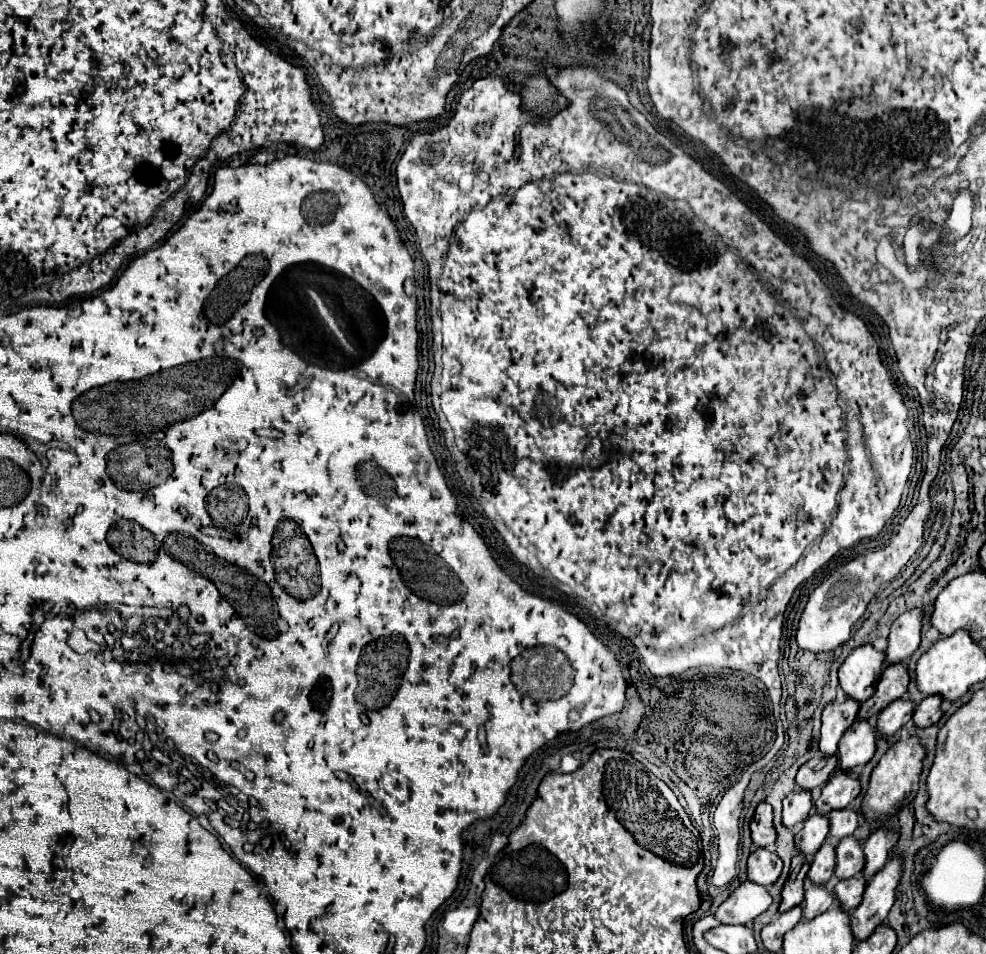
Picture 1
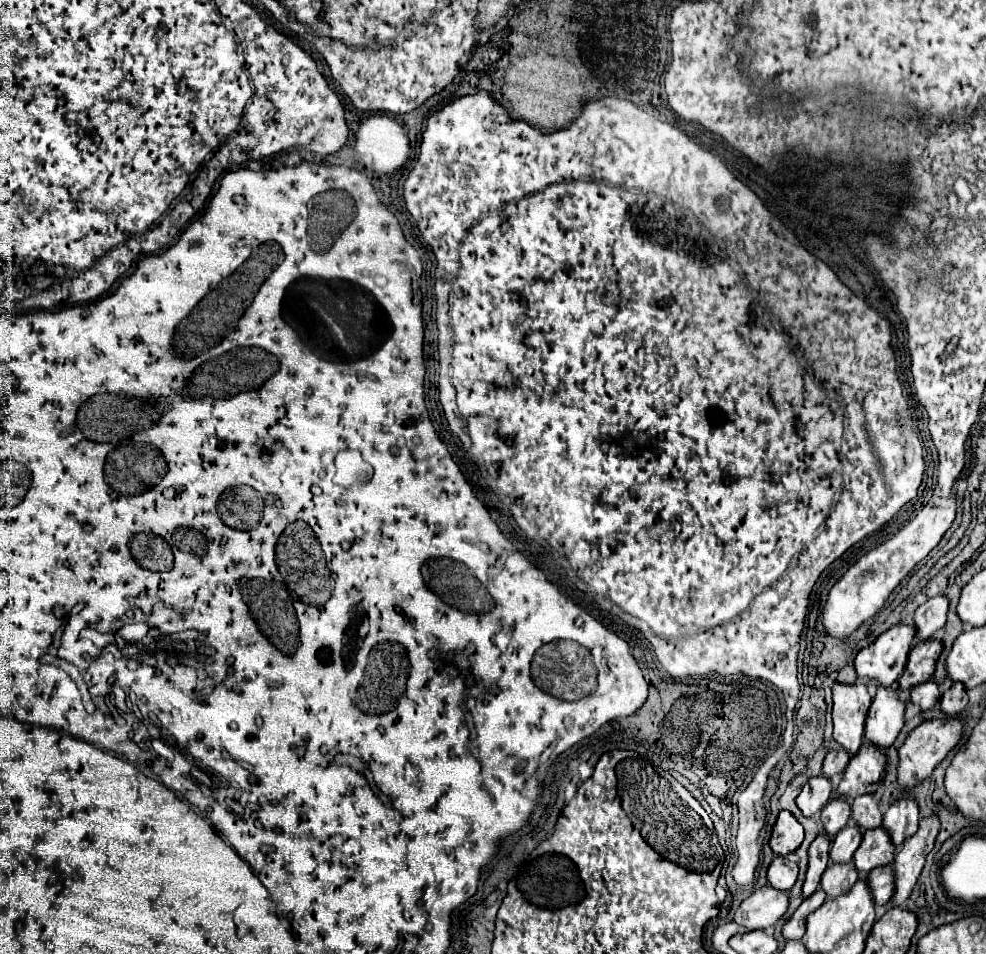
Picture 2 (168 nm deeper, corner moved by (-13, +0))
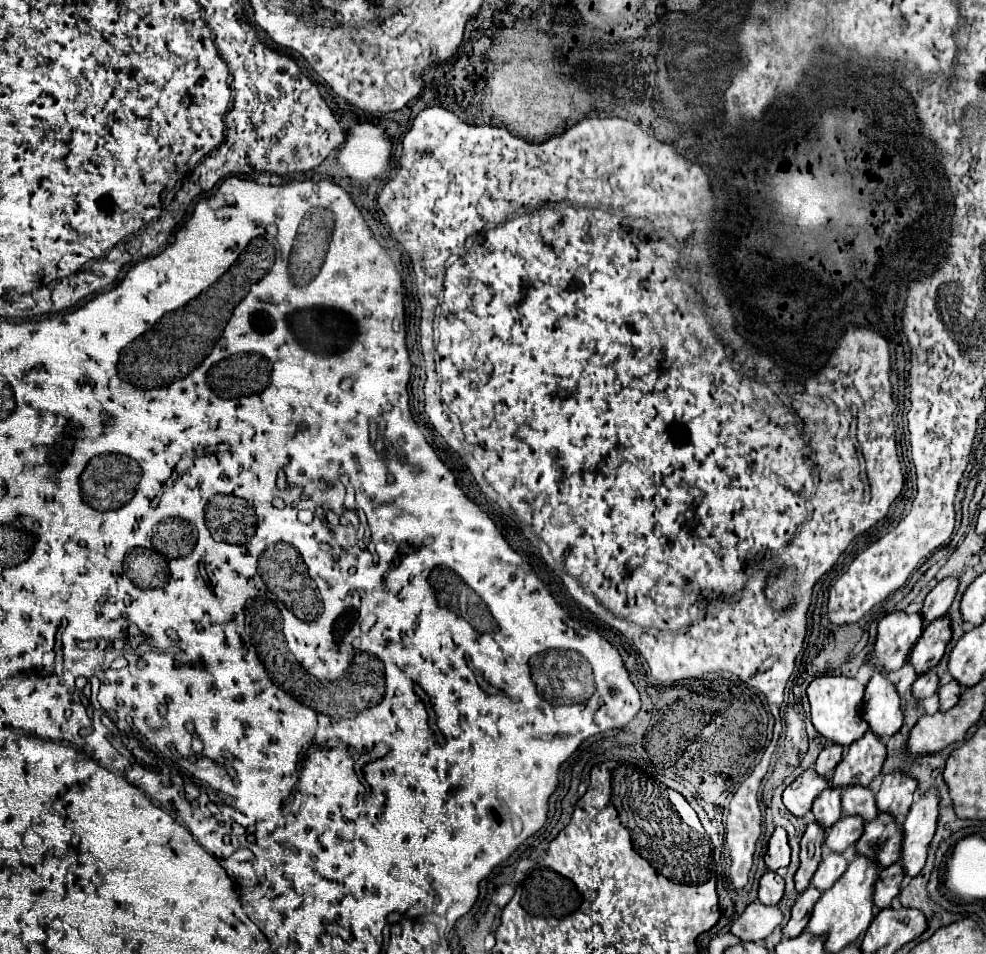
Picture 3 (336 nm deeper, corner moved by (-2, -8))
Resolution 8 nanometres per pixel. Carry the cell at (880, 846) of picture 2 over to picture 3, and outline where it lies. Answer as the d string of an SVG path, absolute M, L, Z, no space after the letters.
M878 813L876 819L864 825L864 835L856 843L856 853L874 857L878 865L890 867L902 855L902 827L890 813Z

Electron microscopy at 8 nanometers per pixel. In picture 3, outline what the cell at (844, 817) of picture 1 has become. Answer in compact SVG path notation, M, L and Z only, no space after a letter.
M850 785L842 791L842 809L844 815L862 815L866 821L872 821L878 815L872 789L862 785Z

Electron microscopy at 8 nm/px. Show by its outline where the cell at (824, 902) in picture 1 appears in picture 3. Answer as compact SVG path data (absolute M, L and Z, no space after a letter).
M828 851L828 853L824 855L818 871L816 871L814 877L812 877L812 885L814 885L816 889L820 889L820 891L830 889L830 887L842 877L842 873L846 871L846 867L848 867L848 861L846 861L846 857L844 857L842 853Z

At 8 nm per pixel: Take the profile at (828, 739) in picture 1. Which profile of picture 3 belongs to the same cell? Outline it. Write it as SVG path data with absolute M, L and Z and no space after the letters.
M844 675L816 677L808 685L806 695L808 695L808 701L810 701L810 719L812 719L812 725L826 739L832 739L834 743L848 747L850 743L854 743L856 739L860 739L868 731L868 725L862 719L864 685L860 685L856 679L844 677Z

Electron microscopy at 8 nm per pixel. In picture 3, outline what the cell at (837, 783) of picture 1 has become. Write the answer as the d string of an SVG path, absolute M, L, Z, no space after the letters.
M864 733L862 739L854 741L834 771L834 787L848 785L870 785L870 781L882 771L886 759L886 745L872 733Z

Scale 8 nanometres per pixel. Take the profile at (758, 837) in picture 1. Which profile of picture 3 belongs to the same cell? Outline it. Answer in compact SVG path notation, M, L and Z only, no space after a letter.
M776 827L770 843L768 843L768 853L764 857L766 867L770 871L778 871L780 867L788 867L790 863L790 845L788 845L788 837L786 831L782 827Z

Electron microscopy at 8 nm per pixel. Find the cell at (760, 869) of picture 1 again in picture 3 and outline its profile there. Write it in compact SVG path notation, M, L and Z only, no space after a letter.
M766 871L760 879L760 887L758 887L758 897L764 905L778 905L780 899L784 895L784 879L774 873L774 871Z

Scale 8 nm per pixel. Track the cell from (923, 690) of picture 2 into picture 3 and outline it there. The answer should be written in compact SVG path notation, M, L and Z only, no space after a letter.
M932 669L926 671L924 675L920 675L912 685L912 693L918 699L926 699L926 697L934 695L936 691L938 691L938 675Z

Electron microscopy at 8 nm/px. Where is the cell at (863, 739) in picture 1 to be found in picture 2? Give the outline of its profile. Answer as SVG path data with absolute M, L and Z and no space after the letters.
M877 687L877 695L869 707L865 721L865 743L885 751L897 739L905 719L905 703L893 687Z

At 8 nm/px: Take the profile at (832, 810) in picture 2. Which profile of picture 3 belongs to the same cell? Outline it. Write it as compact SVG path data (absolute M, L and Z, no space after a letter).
M828 787L822 791L822 795L816 797L812 805L812 813L816 821L828 831L840 817L842 817L842 807L840 807L840 793L842 787Z

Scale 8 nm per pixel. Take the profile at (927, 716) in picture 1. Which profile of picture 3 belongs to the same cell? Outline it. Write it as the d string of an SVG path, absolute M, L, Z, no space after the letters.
M954 679L938 689L942 711L946 711L946 709L950 709L950 707L954 707L954 705L958 703L958 699L960 699L960 691L962 691L962 687L960 687L960 683L954 681Z

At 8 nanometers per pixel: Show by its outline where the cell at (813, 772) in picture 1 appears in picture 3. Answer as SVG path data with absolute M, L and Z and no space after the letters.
M828 745L828 747L824 747L820 751L818 759L816 759L816 773L818 775L826 775L828 771L832 771L838 765L838 761L842 759L842 751L844 751L842 745Z

